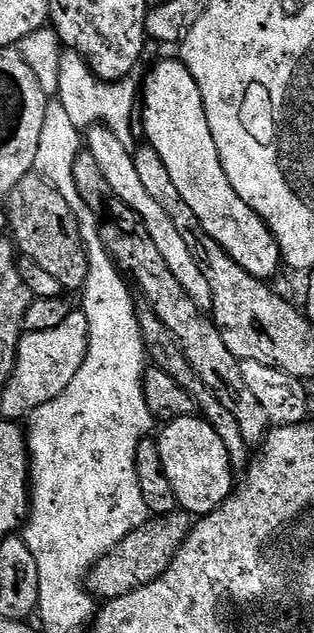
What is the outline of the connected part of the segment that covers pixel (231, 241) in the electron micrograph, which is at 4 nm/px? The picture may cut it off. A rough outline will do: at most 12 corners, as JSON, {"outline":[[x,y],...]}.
{"outline":[[162,61],[142,125],[205,236],[248,275],[283,264],[228,183],[196,79]]}

